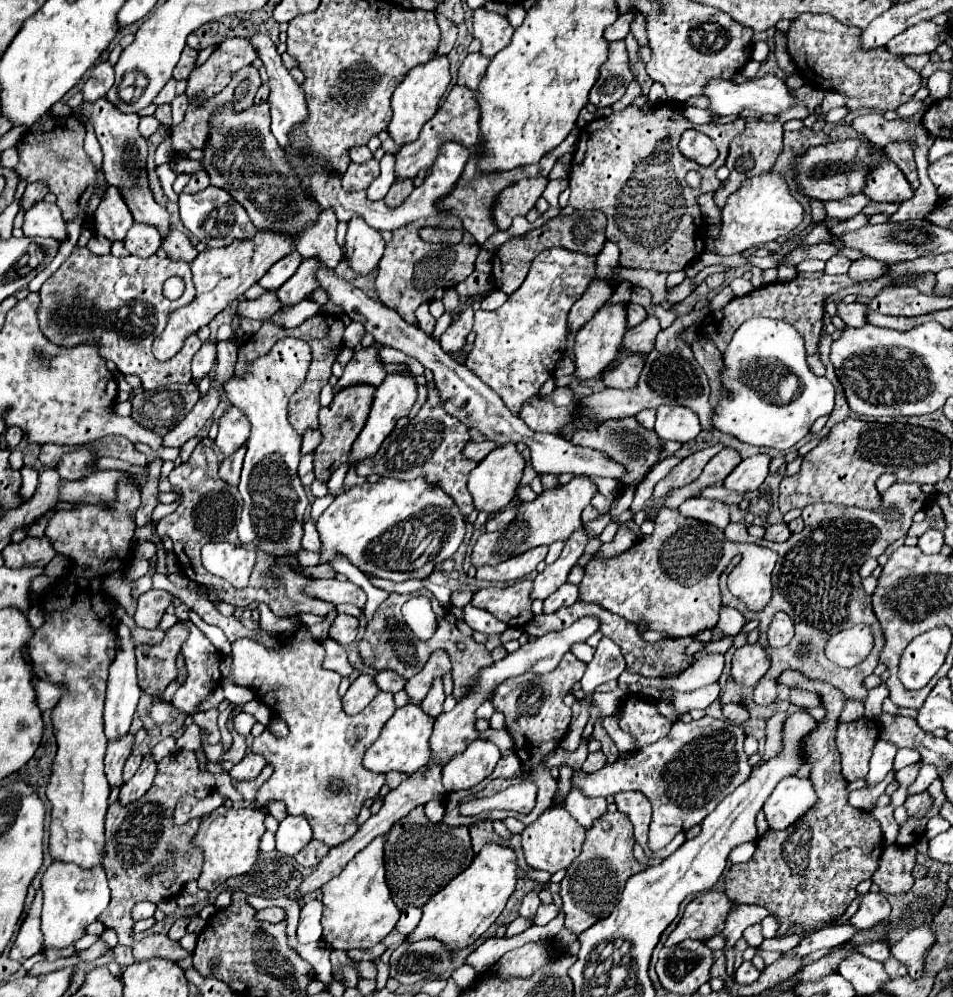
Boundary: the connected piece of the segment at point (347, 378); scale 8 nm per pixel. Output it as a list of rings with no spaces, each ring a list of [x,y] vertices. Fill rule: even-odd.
[[[376,341],[370,347],[362,347],[354,351],[354,357],[350,359],[350,363],[346,365],[342,377],[338,379],[338,385],[334,387],[336,391],[348,385],[356,385],[356,383],[370,383],[370,385],[380,385],[384,381],[386,367],[382,363],[380,357],[380,349],[382,345]]]

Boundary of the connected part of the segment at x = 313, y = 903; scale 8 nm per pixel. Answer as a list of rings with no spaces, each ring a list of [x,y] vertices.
[[[310,899],[302,911],[300,911],[300,923],[298,923],[298,943],[314,943],[322,939],[322,925],[320,925],[320,917],[322,917],[324,905],[320,899]]]

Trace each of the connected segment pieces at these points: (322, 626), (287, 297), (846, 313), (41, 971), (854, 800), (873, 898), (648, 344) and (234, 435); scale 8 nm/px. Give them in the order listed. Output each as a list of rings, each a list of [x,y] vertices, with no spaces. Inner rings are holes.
[[[332,611],[332,613],[328,613],[326,615],[328,619],[324,621],[324,623],[316,624],[309,627],[309,631],[314,637],[314,639],[318,639],[318,641],[322,641],[322,638],[328,638],[329,637],[329,629],[330,625],[332,625],[332,621],[334,621],[334,617],[336,617],[336,611]]]
[[[318,257],[304,259],[302,265],[298,267],[298,271],[276,291],[282,305],[300,303],[308,293],[318,289],[318,281],[314,281],[314,273],[318,269],[326,269],[326,265],[322,265],[322,261],[318,261]]]
[[[838,303],[838,315],[842,317],[842,321],[850,327],[862,327],[866,325],[866,313],[868,313],[868,305],[866,303],[852,303],[852,305],[846,305],[846,303]]]
[[[70,957],[70,959],[64,959],[64,961],[48,962],[46,959],[36,963],[31,970],[28,971],[30,976],[45,975],[50,972],[60,970],[62,967],[72,967],[76,963],[76,957]]]
[[[892,769],[886,776],[886,779],[878,785],[878,787],[874,787],[874,789],[858,789],[858,791],[852,791],[850,793],[850,797],[848,797],[848,801],[850,801],[850,805],[852,807],[858,807],[858,809],[866,809],[866,811],[870,811],[872,807],[874,807],[874,799],[880,795],[880,793],[884,793],[884,789],[886,789],[886,785],[888,785],[888,781],[893,781],[895,779],[896,771]]]
[[[866,891],[858,897],[860,897],[860,907],[850,917],[852,925],[856,925],[858,929],[868,929],[872,925],[878,925],[878,921],[886,921],[886,917],[890,915],[890,903],[886,901],[884,895]]]
[[[648,317],[640,325],[626,331],[622,345],[632,353],[650,353],[658,333],[660,333],[658,317]]]
[[[230,407],[220,419],[218,419],[218,437],[216,437],[216,445],[222,451],[224,457],[230,457],[232,453],[236,453],[248,439],[248,419],[246,415],[236,409]]]

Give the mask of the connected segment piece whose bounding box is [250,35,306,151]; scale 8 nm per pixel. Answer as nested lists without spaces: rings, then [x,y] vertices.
[[[252,35],[250,39],[252,39],[254,47],[258,49],[258,55],[264,61],[266,71],[268,71],[268,77],[270,77],[270,81],[268,81],[268,85],[270,85],[268,105],[270,105],[270,115],[272,115],[272,133],[278,139],[280,147],[288,151],[290,149],[290,141],[288,141],[290,129],[296,123],[300,123],[300,121],[306,119],[306,99],[304,99],[304,93],[302,93],[300,85],[292,79],[292,75],[288,73],[288,69],[282,65],[280,53],[276,51],[276,45],[270,41],[270,37],[268,35]]]

